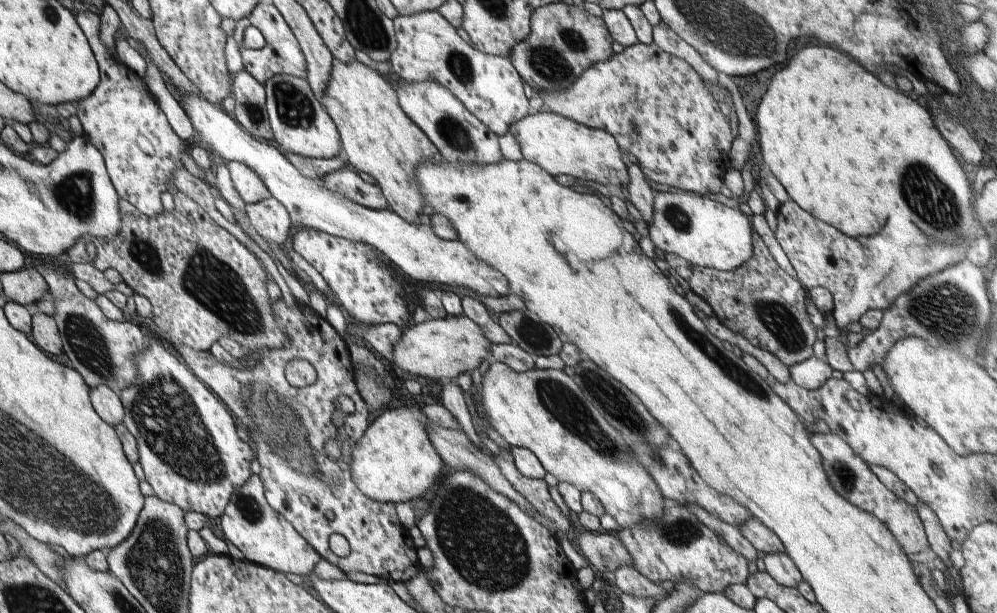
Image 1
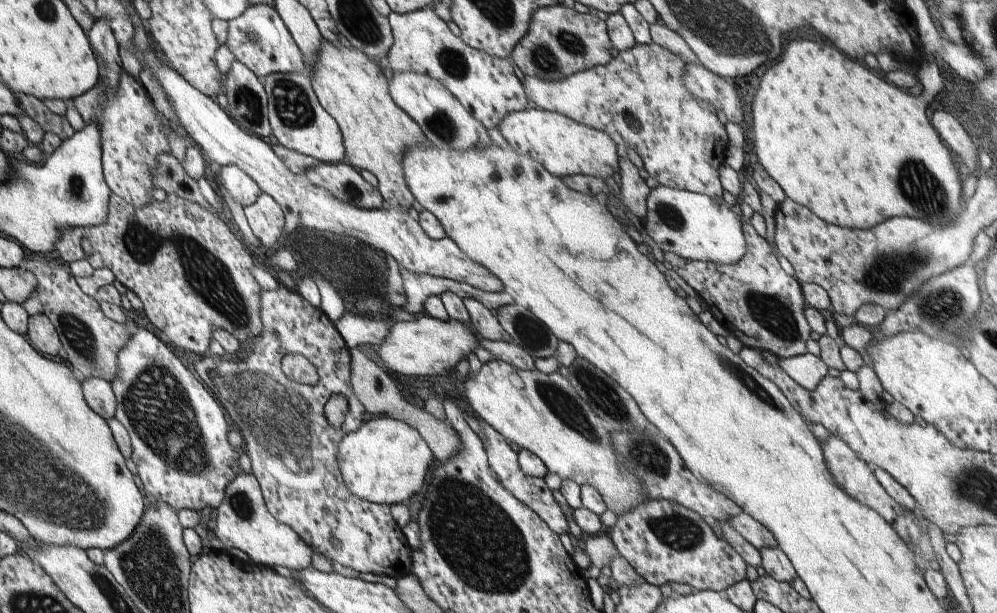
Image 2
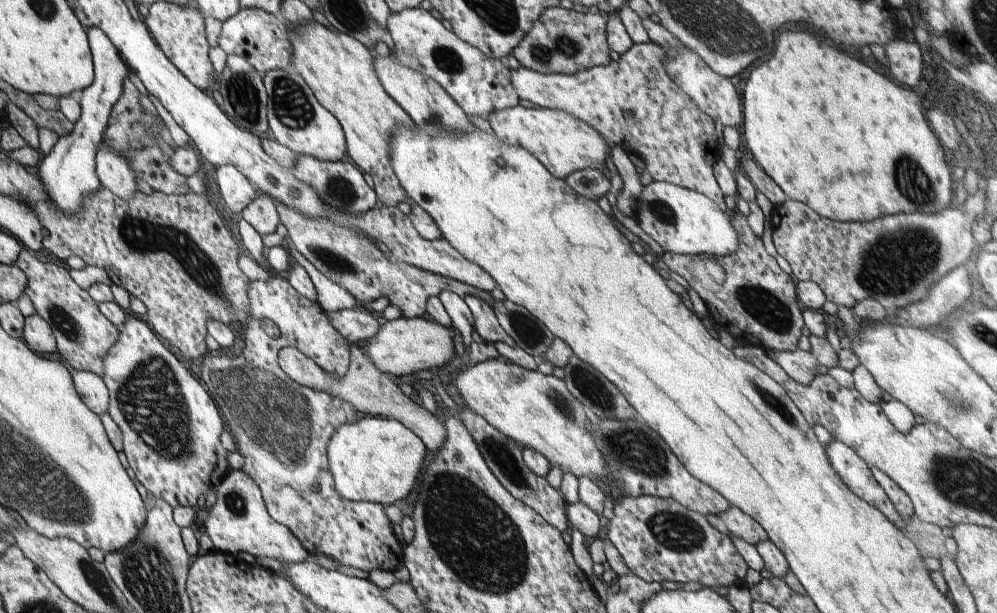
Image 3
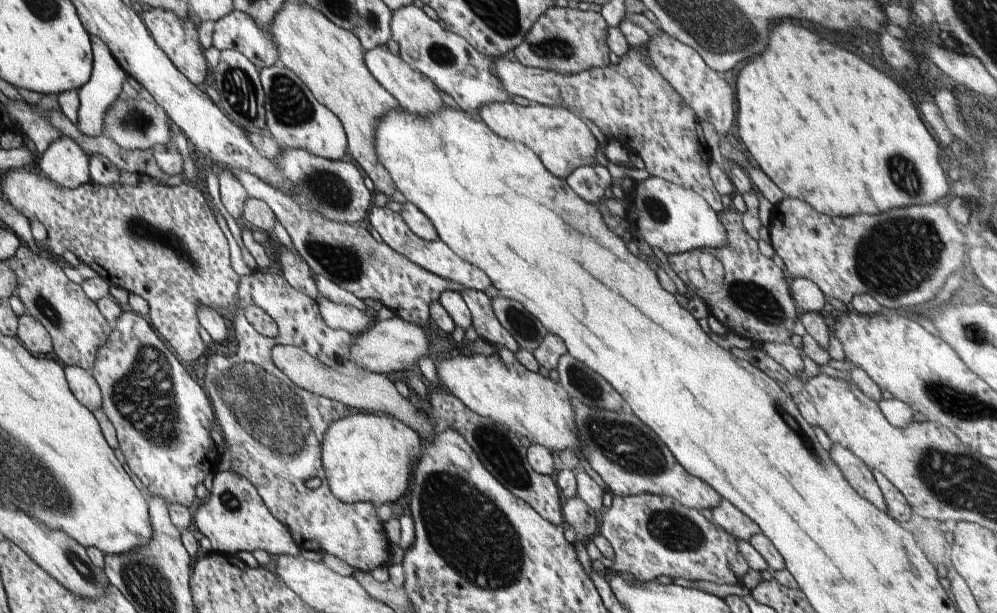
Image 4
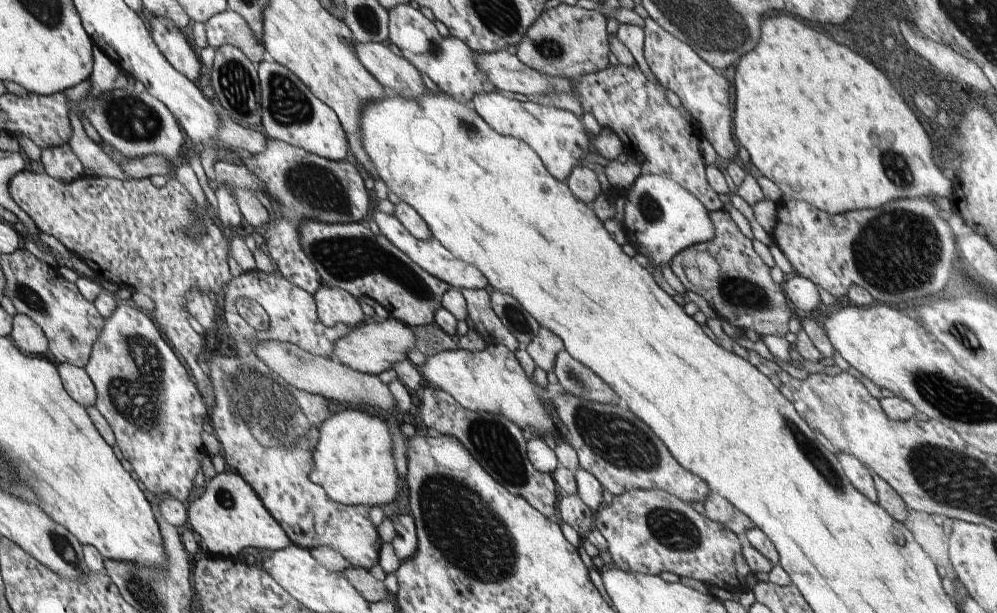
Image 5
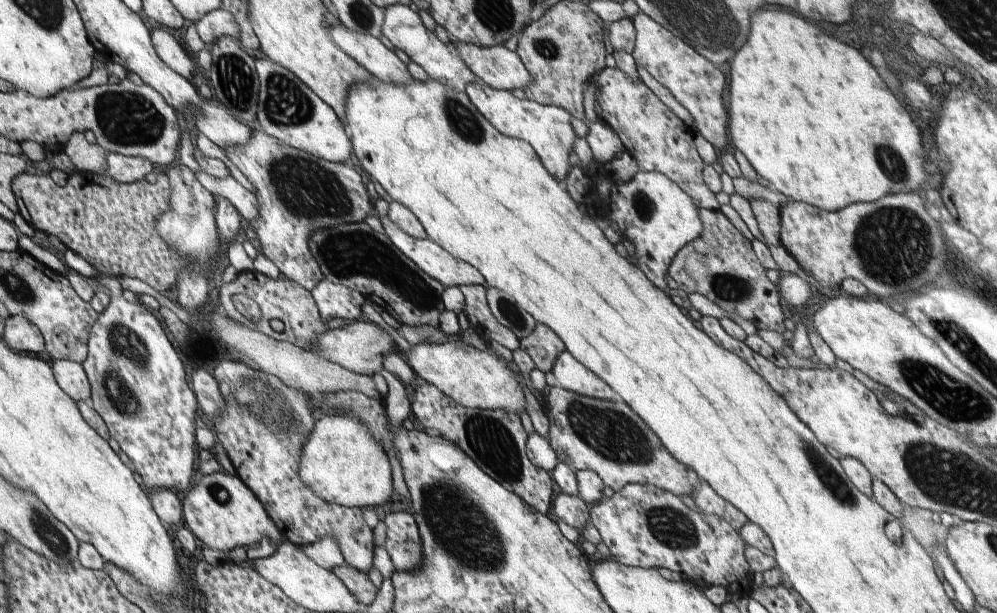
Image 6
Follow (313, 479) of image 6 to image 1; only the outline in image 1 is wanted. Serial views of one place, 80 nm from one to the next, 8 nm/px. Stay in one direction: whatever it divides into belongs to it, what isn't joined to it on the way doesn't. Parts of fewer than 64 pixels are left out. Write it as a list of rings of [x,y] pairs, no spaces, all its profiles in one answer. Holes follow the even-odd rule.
[[[402,406],[386,410],[380,414],[356,443],[351,453],[350,474],[354,486],[368,498],[384,503],[408,503],[414,498],[429,496],[436,487],[437,480],[447,472],[447,467],[434,450],[428,438],[428,418],[422,414],[419,406]]]

